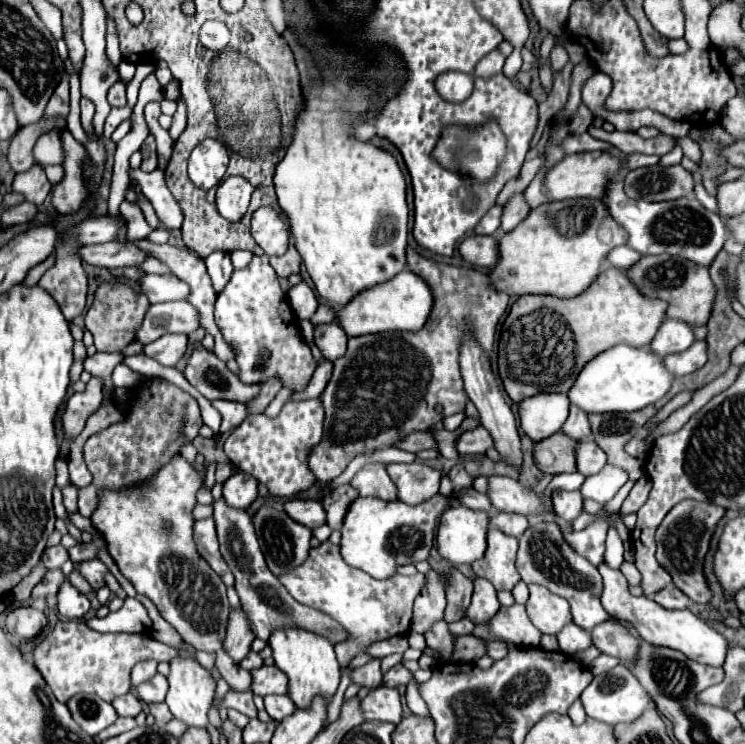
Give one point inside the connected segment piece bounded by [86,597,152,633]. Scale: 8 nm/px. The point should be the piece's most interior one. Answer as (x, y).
(132, 618)

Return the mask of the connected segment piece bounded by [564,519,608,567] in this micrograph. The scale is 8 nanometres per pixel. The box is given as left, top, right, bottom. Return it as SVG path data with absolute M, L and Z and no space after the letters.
M596 519L584 531L572 531L564 535L564 539L578 555L586 557L594 567L598 567L604 561L606 531L608 531L608 525L604 523L604 519Z

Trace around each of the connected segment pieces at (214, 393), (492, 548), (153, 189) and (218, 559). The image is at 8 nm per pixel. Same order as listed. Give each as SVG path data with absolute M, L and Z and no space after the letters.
M196 347L188 357L184 377L210 401L228 399L228 401L246 403L254 395L258 395L258 387L260 387L260 385L242 383L226 367L226 363L214 355L214 351L208 351L204 347Z
M490 527L486 555L472 565L476 577L488 579L496 587L496 591L502 589L512 591L514 585L520 581L520 575L514 567L516 551L518 551L518 539L510 535L502 535L502 531Z
M130 169L128 177L142 189L144 197L152 203L156 215L168 229L180 229L182 225L182 211L176 205L170 189L164 183L164 173L160 169L152 173L144 173L140 169Z
M202 519L202 521L194 523L194 543L196 543L198 553L220 575L220 579L226 583L226 587L232 587L234 585L234 575L232 575L228 563L222 559L214 519Z

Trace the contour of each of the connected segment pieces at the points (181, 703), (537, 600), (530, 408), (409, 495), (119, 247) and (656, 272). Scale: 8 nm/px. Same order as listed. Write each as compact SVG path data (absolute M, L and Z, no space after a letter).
M178 657L170 663L170 675L168 675L168 695L166 705L170 707L174 719L182 721L186 727L208 727L208 711L212 709L214 701L214 683L210 683L210 673L192 657Z
M528 585L530 587L530 599L526 603L528 615L532 623L548 635L556 635L564 629L564 625L572 623L570 605L564 597L554 595L546 587L540 585Z
M546 393L524 399L518 405L520 425L532 441L542 441L558 431L568 419L570 399L564 393Z
M419 461L413 463L390 463L388 474L398 487L398 499L404 503L422 503L438 493L440 471Z
M102 243L102 245L86 245L80 247L80 261L94 265L94 267L106 267L106 269L118 269L118 267L136 267L140 265L148 255L138 251L132 243Z
M648 255L648 257L642 257L634 267L630 267L628 275L646 297L668 301L670 319L682 319L692 327L706 325L706 321L710 319L716 287L710 279L708 267L696 265L694 261L682 259L682 257L672 257L672 255L658 255L658 257Z

